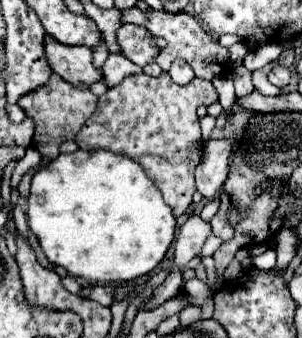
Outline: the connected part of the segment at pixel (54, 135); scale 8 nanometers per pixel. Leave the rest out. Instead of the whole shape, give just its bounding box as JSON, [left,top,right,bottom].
[17,74,97,164]

